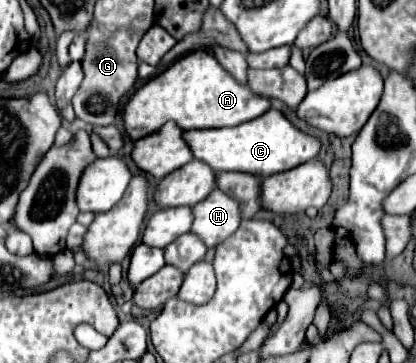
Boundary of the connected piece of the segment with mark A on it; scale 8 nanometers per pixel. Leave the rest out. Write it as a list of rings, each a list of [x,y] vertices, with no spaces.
[[[195,50],[171,64],[163,74],[151,78],[139,88],[125,106],[125,130],[131,140],[157,132],[165,122],[173,120],[183,130],[237,126],[263,116],[271,108],[271,100],[251,92],[251,88],[235,80],[211,52]]]

